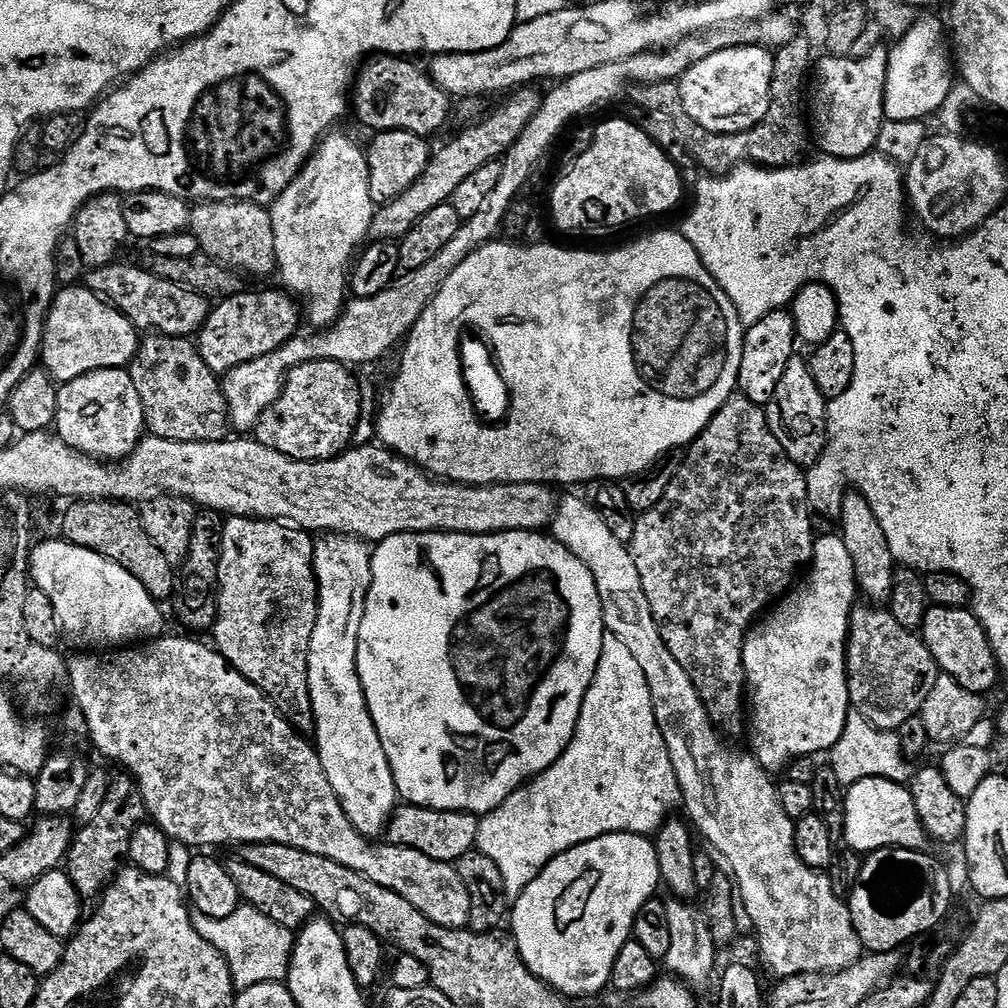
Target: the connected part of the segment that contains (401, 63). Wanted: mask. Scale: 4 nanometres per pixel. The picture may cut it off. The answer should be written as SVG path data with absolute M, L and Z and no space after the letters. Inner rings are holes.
M377 54L361 67L350 93L350 108L373 133L406 130L432 138L447 126L453 97L442 91L416 63L412 58Z

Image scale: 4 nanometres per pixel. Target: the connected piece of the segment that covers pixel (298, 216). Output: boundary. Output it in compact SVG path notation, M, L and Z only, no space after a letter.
M340 130L325 136L290 186L270 205L270 211L278 277L285 284L281 285L302 301L307 323L309 320L313 329L328 328L344 311L350 292L350 269L372 231L374 205L370 198L370 170L365 149L343 136Z

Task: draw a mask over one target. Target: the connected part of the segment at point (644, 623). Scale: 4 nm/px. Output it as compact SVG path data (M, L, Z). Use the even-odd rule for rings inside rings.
M580 494L568 496L565 500L563 497L559 501L550 532L559 544L566 546L570 554L577 556L588 567L598 586L606 631L614 634L614 638L620 639L630 649L638 667L642 669L642 674L646 674L650 698L654 702L654 718L658 718L658 730L662 730L662 738L666 738L666 750L670 750L670 762L674 766L674 774L680 787L679 799L684 800L684 808L689 816L687 819L691 827L699 835L701 832L732 867L730 875L738 889L738 900L742 905L743 915L746 920L748 915L748 920L756 931L760 956L764 959L765 966L776 978L783 978L804 974L821 976L824 972L841 972L857 964L865 955L866 949L854 930L847 903L842 896L840 900L835 886L827 880L829 877L825 873L815 872L802 862L802 858L798 858L794 846L796 826L782 808L777 785L774 782L772 784L773 777L770 773L756 761L755 756L731 752L723 744L725 741L706 714L702 698L698 698L698 690L694 690L694 682L690 682L686 670L682 670L682 666L674 662L674 654L670 654L670 650L666 650L666 642L662 642L658 622L654 622L650 602L646 602L646 590L642 590L642 578L638 578L638 566L634 566L629 545L614 538L614 533L607 528L606 522L602 522L598 510L591 508Z

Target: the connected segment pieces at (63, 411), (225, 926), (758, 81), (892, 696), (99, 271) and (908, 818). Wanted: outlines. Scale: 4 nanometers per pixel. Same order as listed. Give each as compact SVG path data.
M103 368L59 385L55 435L83 456L101 462L116 462L140 445L145 435L142 398L134 390L131 371Z
M241 906L234 910L234 914L230 914L230 918L210 918L193 911L192 921L198 934L202 934L202 938L206 938L210 946L217 948L222 958L226 958L232 982L237 989L258 986L262 982L278 984L287 981L288 968L292 965L294 933L278 926L278 922L270 922L270 918L266 918L266 914L262 914L257 908Z
M738 44L735 48L723 48L690 66L680 77L680 93L682 106L686 106L686 114L698 122L698 126L706 126L711 132L721 132L724 136L731 132L750 130L762 118L766 118L766 110L770 110L772 101L772 79L774 78L774 55L769 49L759 44Z
M860 602L852 609L848 627L848 703L866 722L870 722L882 732L895 732L910 718L919 716L934 682L942 675L934 662L930 650L926 650L923 639L917 633L898 626L891 611L884 606L873 606Z
M117 262L91 269L87 274L88 289L113 304L137 330L143 330L148 334L195 337L206 322L210 311L207 296L198 294L186 286L166 282L166 278L158 278L149 272L147 267L141 265L139 268L136 264Z
M862 778L858 782L847 785L844 793L844 809L846 810L845 845L856 852L867 854L876 852L879 848L915 848L924 850L930 841L922 822L918 818L918 810L914 810L914 798L905 785L895 784L892 780L882 778Z

